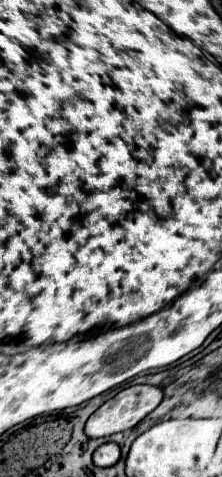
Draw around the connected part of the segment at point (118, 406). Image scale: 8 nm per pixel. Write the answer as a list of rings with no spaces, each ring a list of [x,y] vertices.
[[[148,384],[124,388],[88,418],[84,434],[88,434],[88,438],[106,438],[130,430],[160,402],[162,388]]]

